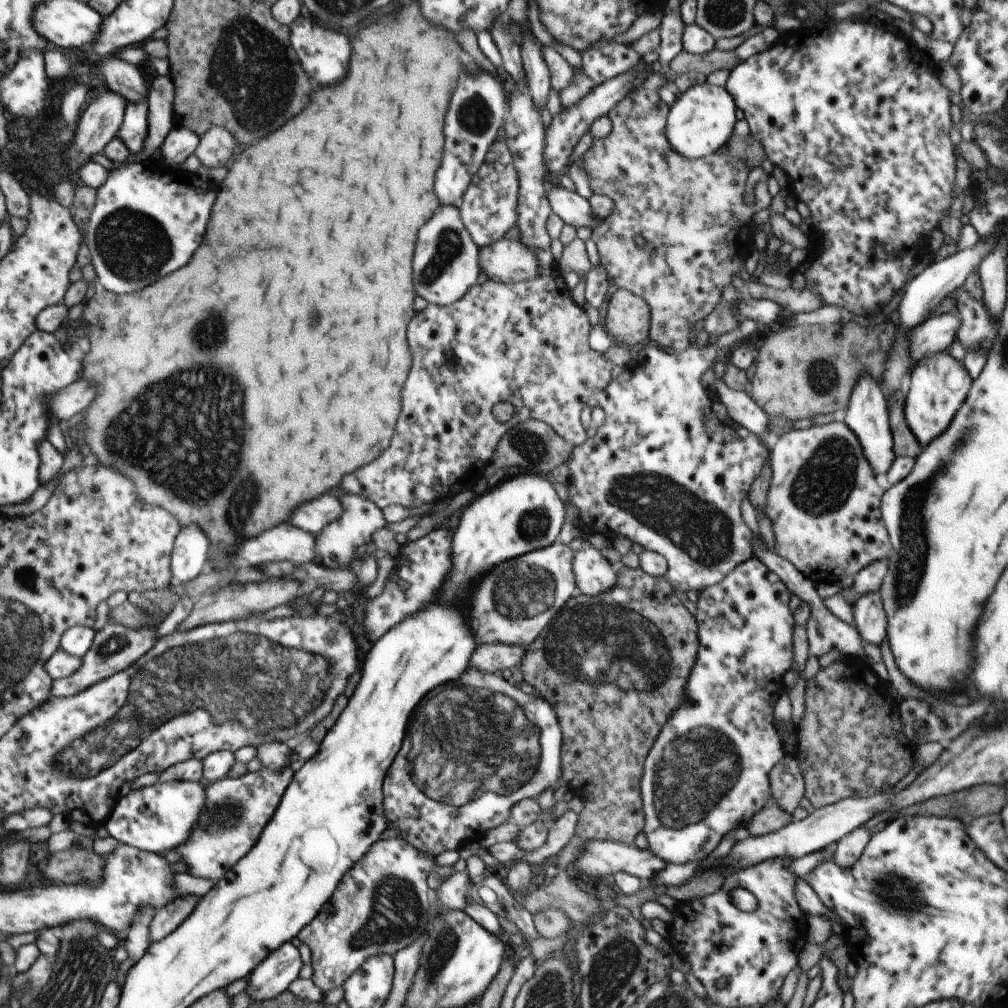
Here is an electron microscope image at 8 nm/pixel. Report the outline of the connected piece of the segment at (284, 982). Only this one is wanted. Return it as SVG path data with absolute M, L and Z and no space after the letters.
M290 942L282 944L268 956L268 960L264 960L264 964L260 964L260 968L256 968L256 974L252 974L252 982L245 991L254 1003L276 998L289 990L302 966L298 948Z

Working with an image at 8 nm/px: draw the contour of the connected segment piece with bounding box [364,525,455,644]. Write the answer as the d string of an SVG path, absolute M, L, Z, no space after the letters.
M440 525L424 537L401 545L401 553L395 558L395 572L387 578L382 593L366 599L364 628L370 642L374 644L404 618L421 611L428 602L436 600L436 592L452 570L450 544L454 533L455 530Z

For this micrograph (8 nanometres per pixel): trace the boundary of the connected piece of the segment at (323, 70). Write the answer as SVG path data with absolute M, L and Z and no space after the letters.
M307 13L298 17L289 27L290 40L292 40L294 50L298 52L300 64L302 64L302 68L306 68L306 72L312 78L316 78L320 84L336 84L346 76L348 62L350 62L350 40L346 34L334 32L334 30L318 24L317 20Z

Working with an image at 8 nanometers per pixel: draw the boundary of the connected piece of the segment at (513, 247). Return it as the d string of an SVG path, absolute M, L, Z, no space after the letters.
M501 238L479 248L479 267L489 279L501 283L530 280L539 275L539 260L535 253L519 240Z

